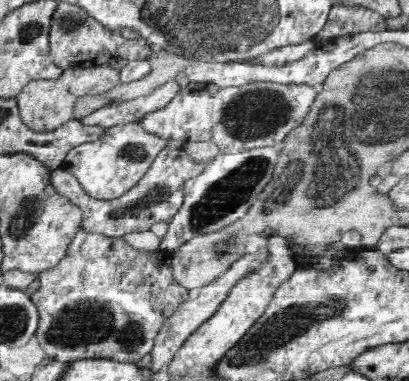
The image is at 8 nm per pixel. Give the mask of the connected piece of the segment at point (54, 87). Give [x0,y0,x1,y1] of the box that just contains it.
[17,66,112,132]

